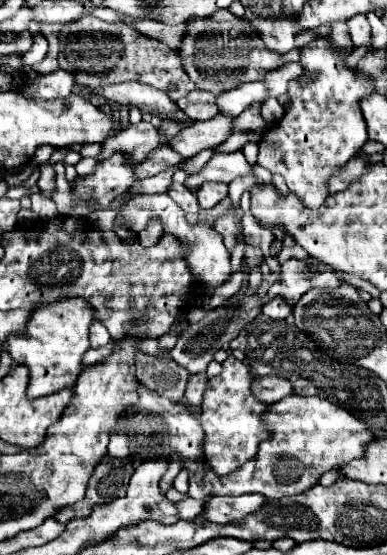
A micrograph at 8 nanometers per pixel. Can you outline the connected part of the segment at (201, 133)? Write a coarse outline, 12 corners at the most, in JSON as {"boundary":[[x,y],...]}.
{"boundary":[[233,118],[193,122],[169,140],[189,160],[229,138]]}

